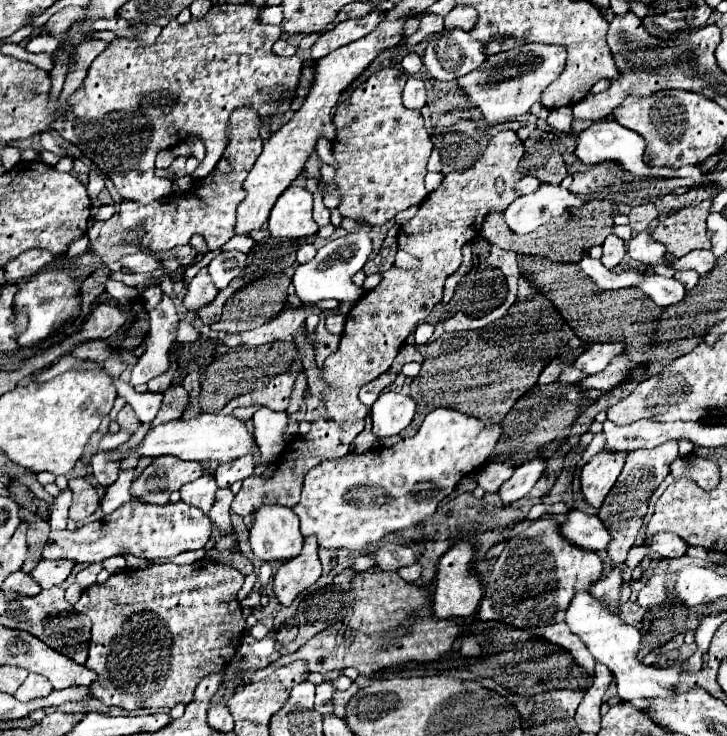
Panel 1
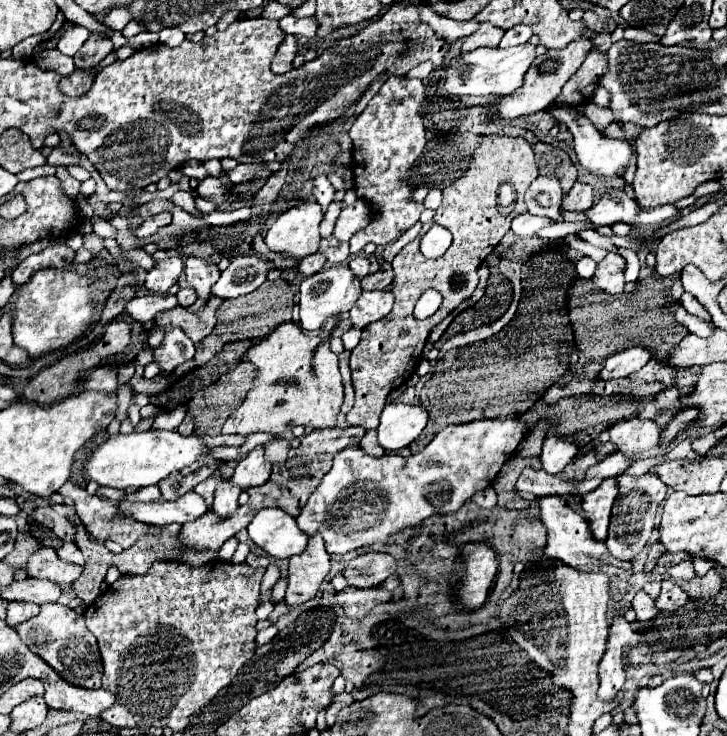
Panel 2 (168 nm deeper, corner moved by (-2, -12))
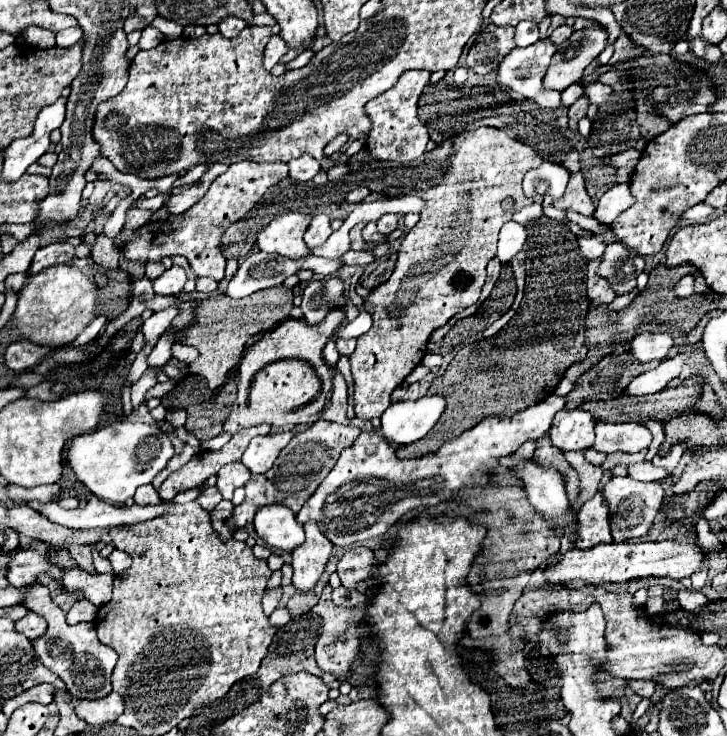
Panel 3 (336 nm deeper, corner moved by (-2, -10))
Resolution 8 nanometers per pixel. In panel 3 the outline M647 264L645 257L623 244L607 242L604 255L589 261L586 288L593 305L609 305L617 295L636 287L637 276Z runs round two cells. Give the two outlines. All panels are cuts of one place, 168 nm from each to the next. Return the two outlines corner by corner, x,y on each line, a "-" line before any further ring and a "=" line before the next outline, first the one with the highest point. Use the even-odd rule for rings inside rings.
607,242
602,262
598,267
599,277
610,282
616,295
623,295
636,287
637,276
647,264
645,257
623,244
=
601,258
589,261
588,277
586,278
586,288
588,288
588,298
593,305
609,305
617,297
615,290
611,289
610,282
606,278
599,277
598,267
602,262

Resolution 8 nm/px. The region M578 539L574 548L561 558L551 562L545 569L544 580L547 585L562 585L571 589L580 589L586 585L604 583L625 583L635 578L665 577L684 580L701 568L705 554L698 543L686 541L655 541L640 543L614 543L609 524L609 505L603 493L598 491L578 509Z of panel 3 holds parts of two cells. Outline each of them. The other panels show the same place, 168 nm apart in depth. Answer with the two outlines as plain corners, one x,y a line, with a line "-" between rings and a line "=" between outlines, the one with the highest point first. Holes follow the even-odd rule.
601,491
586,501
577,514
578,539
574,543
576,548
588,549
613,541
609,524
609,505
=
655,541
640,543
602,543
588,549
571,548
561,558
551,562
545,569
544,580
547,585
562,585
580,589
586,585
604,583
625,583
635,578
665,577
684,580
701,568
705,554
698,543
686,541

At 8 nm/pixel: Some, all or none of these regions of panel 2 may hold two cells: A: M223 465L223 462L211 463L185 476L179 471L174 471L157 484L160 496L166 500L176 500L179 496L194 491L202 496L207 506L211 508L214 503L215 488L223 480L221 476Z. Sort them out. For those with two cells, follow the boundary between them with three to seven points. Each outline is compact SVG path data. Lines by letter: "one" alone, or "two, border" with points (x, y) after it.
A: two, border (217, 464), (213, 472), (206, 479), (200, 481), (193, 490)

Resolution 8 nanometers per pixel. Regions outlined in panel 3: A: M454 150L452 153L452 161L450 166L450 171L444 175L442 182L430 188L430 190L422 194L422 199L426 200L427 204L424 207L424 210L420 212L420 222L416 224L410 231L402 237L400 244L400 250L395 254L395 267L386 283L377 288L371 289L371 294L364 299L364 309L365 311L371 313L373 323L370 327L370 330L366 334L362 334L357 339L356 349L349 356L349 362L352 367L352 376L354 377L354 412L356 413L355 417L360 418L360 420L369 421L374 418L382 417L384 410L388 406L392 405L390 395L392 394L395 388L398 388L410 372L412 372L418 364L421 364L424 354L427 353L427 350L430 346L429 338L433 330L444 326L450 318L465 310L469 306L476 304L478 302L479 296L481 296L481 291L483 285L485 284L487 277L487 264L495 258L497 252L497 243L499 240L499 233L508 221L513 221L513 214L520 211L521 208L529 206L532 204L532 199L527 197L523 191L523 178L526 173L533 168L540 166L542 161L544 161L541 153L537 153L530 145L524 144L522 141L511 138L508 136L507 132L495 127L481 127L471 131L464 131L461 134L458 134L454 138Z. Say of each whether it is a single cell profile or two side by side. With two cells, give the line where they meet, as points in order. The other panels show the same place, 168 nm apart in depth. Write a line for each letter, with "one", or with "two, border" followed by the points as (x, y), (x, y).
A: one

